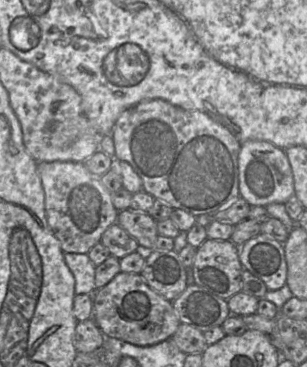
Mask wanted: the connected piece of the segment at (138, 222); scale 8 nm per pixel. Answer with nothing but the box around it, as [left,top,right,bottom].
[116,209,159,252]

